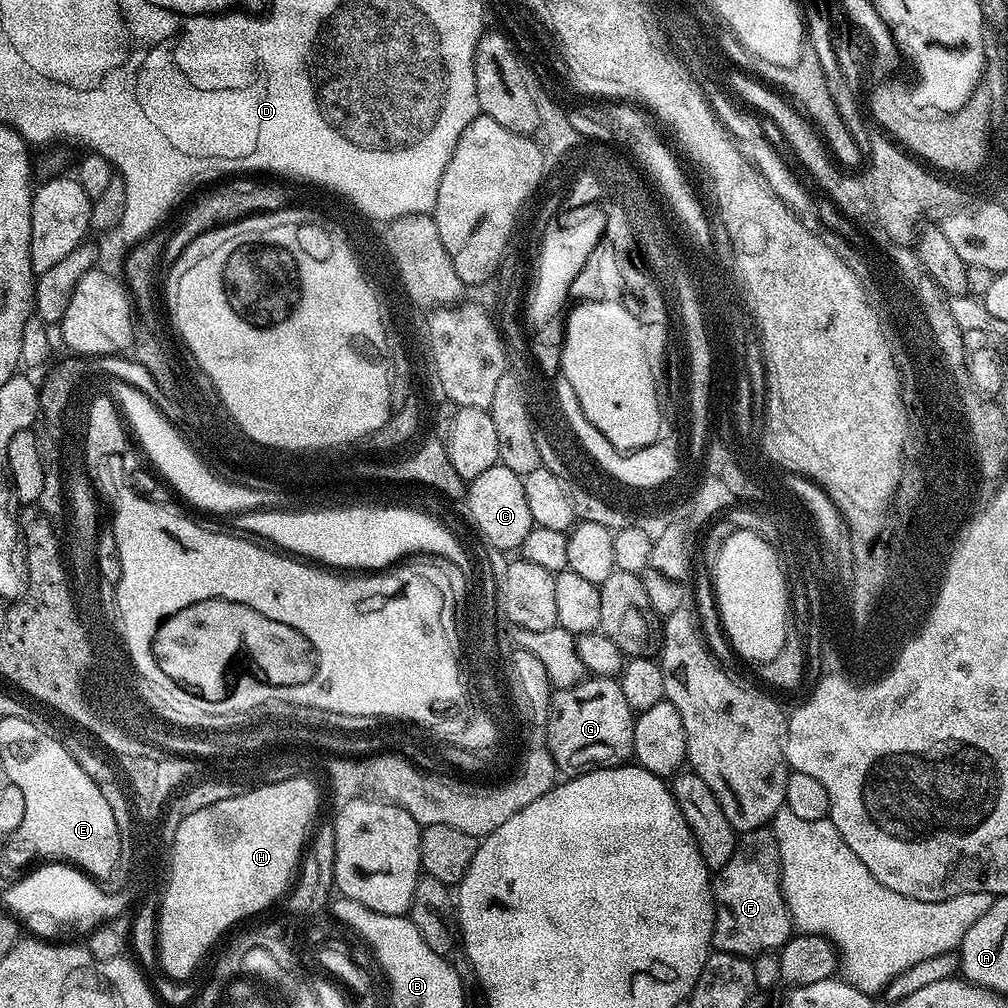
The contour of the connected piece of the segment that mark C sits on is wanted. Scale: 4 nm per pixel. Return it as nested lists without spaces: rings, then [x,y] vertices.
[[[499,462],[470,481],[467,485],[466,504],[477,530],[500,552],[519,549],[526,534],[530,534],[534,527],[530,505],[526,503],[523,479],[514,474],[514,470],[506,470],[506,466]]]

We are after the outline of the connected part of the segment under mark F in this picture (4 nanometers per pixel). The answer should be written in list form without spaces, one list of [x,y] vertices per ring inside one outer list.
[[[771,827],[755,828],[737,839],[730,862],[715,873],[712,898],[716,902],[715,951],[755,958],[775,953],[792,939],[794,925],[780,888],[780,851]]]

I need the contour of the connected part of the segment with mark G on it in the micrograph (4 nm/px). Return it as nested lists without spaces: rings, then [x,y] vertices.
[[[606,676],[585,678],[573,688],[557,688],[552,693],[552,704],[548,708],[546,747],[556,758],[557,769],[564,774],[583,774],[598,768],[619,768],[633,759],[634,726],[632,707],[626,702],[619,683]]]

